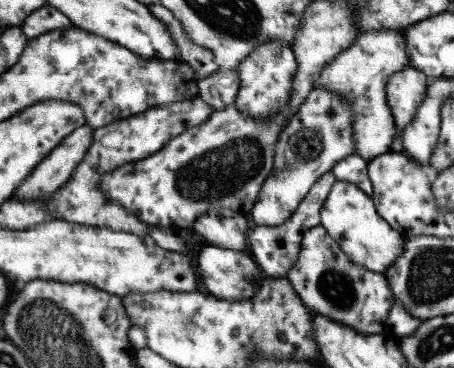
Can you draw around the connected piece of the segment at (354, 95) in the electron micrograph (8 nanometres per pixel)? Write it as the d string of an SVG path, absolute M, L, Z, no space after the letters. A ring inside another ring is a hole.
M403 28L392 30L366 30L360 32L348 48L340 51L329 63L326 63L313 82L313 88L327 88L337 92L349 102L353 112L351 118L351 141L354 153L365 161L390 150L390 143L396 134L394 119L385 97L385 84L392 73L409 66L404 43Z

